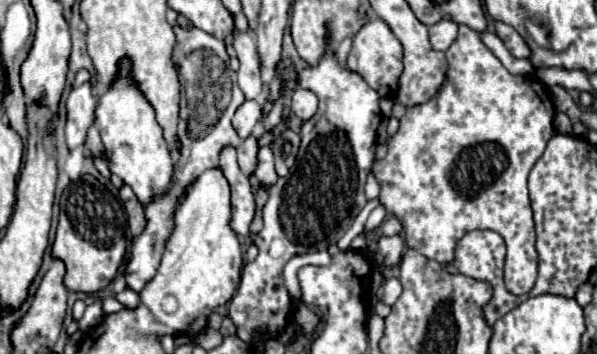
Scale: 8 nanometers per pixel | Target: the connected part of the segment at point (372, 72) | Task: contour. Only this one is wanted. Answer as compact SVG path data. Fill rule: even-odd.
M373 19L369 23L365 23L359 33L353 37L353 49L347 57L345 67L357 75L361 75L367 85L371 85L381 97L393 99L397 95L399 89L399 77L403 73L403 49L399 39L391 33L389 25L383 19Z

